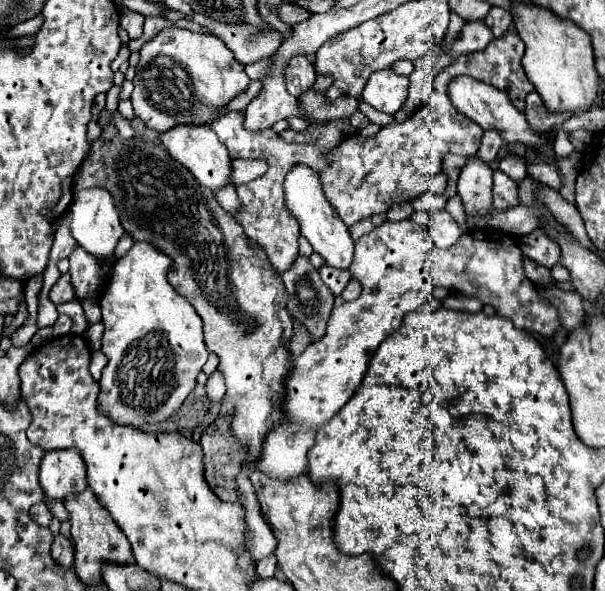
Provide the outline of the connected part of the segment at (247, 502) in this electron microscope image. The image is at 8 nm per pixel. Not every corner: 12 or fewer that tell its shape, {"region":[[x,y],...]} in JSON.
{"region":[[249,472],[237,476],[253,560],[273,554],[277,540],[261,516]]}

